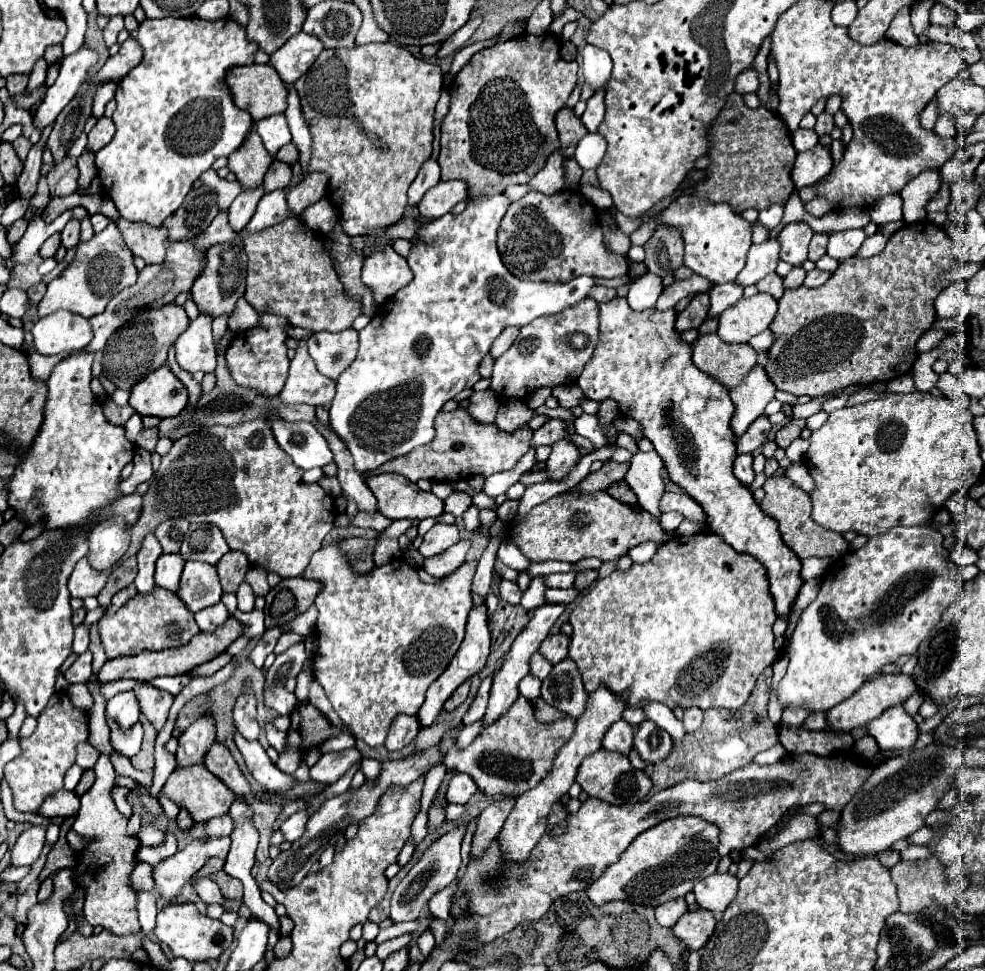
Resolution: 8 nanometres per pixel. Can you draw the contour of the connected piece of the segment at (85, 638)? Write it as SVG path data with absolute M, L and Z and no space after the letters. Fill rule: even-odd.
M78 625L76 627L76 635L74 635L74 645L72 645L72 651L74 653L84 653L88 649L88 643L90 643L90 625Z

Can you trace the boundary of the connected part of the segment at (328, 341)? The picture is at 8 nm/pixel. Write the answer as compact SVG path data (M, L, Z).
M346 329L340 333L314 333L308 339L308 351L318 371L336 381L338 375L356 359L358 331Z

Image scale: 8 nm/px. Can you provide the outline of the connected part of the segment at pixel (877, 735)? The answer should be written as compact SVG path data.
M902 705L886 709L880 717L866 725L882 751L910 753L918 741L918 723L904 711Z

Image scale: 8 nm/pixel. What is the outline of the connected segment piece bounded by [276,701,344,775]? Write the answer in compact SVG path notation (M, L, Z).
M300 701L290 713L288 743L286 749L280 753L276 767L288 775L294 775L294 771L302 763L302 757L310 749L320 747L326 739L340 733L344 733L344 729L334 725L320 709L316 709L308 701Z

